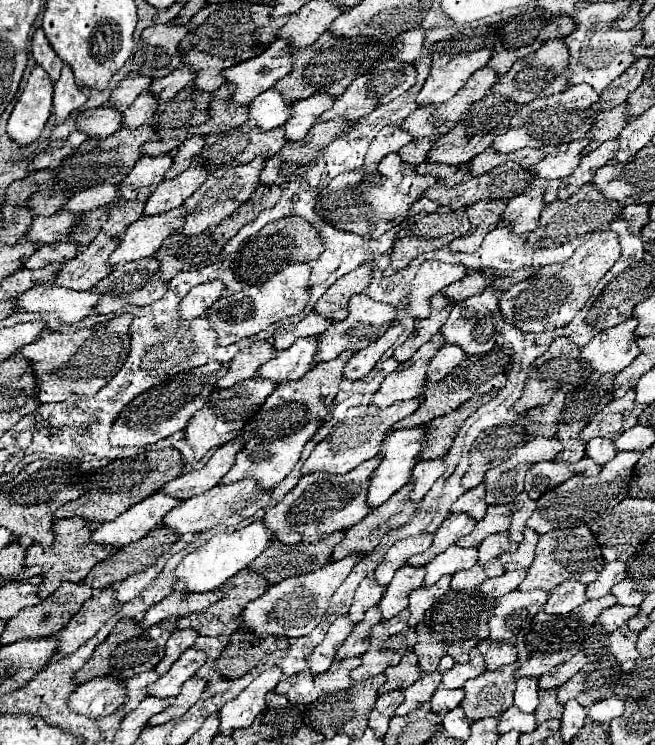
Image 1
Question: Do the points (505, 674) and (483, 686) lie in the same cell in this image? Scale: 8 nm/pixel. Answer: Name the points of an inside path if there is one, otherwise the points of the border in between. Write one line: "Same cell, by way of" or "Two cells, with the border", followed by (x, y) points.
Same cell, by way of (493, 676)

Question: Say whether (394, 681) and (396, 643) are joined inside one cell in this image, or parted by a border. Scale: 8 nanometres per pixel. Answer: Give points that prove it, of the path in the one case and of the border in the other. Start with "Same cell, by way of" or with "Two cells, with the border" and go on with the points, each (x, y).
Two cells, with the border (385, 673), (387, 668), (398, 666), (406, 655), (414, 651)

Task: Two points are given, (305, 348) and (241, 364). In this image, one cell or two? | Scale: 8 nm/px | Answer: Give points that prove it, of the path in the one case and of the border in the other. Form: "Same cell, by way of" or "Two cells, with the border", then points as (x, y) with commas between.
Two cells, with the border (256, 377), (257, 370), (261, 366), (263, 366), (265, 362), (269, 362), (269, 360), (276, 358), (278, 352)

